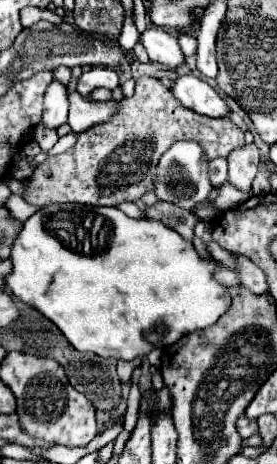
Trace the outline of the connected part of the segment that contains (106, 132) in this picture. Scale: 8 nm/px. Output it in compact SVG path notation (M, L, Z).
M142 76L136 80L134 96L122 100L122 106L112 120L80 132L76 146L64 154L48 156L36 166L30 180L26 180L22 198L32 206L50 202L78 202L92 206L138 202L146 192L154 192L154 174L148 178L148 168L156 168L162 154L178 140L198 142L208 161L227 158L233 150L245 145L244 132L228 118L208 118L190 112L170 96L170 90L160 80Z

